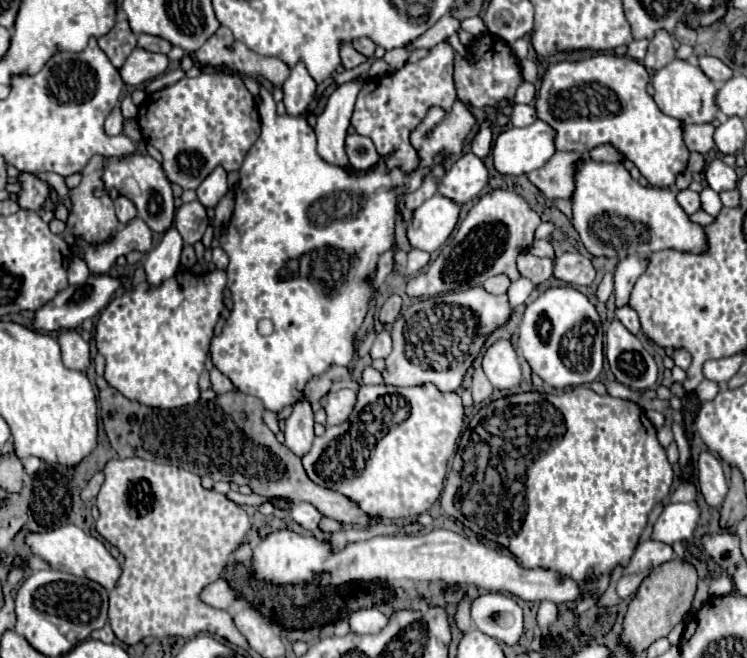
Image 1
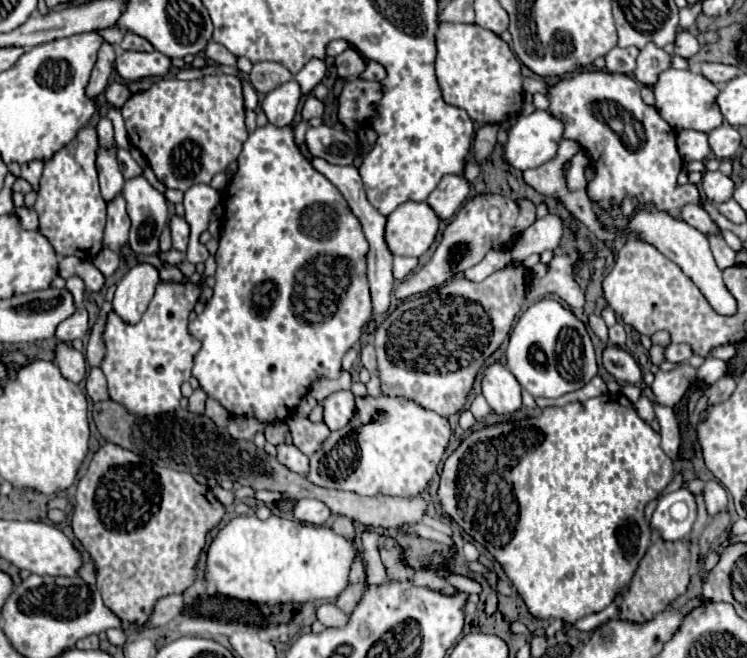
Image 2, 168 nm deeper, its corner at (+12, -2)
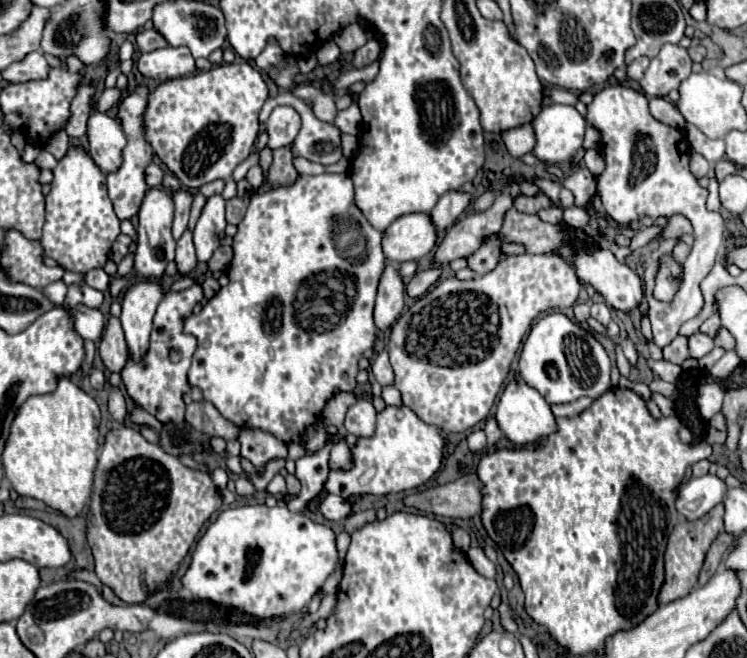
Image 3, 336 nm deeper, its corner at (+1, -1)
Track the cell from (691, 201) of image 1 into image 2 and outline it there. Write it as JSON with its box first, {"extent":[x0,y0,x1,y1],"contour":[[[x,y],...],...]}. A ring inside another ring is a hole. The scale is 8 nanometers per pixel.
{"extent":[680,204,718,234],"contour":[[[686,204],[686,206],[680,210],[680,218],[682,218],[684,222],[688,222],[690,226],[698,228],[698,230],[704,232],[704,234],[710,234],[710,232],[716,232],[716,234],[718,234],[716,224],[714,224],[712,218],[704,212],[704,208],[698,206],[698,204]]]}

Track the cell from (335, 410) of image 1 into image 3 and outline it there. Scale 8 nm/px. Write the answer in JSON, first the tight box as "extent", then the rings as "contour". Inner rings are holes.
{"extent":[345,399,377,437],"contour":[[[359,399],[347,411],[345,429],[349,433],[353,433],[355,437],[371,437],[375,433],[375,415],[377,415],[377,411],[375,411],[373,403]]]}

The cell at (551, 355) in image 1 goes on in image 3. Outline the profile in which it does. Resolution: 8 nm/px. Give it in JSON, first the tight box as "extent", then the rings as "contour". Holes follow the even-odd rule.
{"extent":[519,313,611,405],"contour":[[[549,313],[539,319],[523,343],[519,357],[519,373],[523,381],[537,389],[549,405],[571,403],[579,397],[601,397],[607,389],[611,389],[609,369],[611,361],[603,345],[577,323],[569,321],[563,313]]]}

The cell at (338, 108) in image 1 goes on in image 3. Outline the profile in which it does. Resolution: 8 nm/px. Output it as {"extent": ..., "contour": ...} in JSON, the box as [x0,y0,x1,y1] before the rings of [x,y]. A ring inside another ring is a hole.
{"extent":[375,263,403,331],"contour":[[[393,263],[387,265],[381,283],[379,283],[379,291],[377,291],[377,301],[375,301],[375,325],[379,331],[389,329],[401,315],[403,311],[403,281],[397,273],[397,267]]]}

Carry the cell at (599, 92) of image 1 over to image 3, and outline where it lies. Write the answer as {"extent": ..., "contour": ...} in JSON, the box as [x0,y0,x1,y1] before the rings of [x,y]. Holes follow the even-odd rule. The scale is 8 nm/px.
{"extent":[587,85,725,347],"contour":[[[609,85],[603,91],[599,91],[593,99],[593,103],[589,105],[589,113],[587,119],[601,131],[603,139],[601,139],[601,151],[605,157],[605,171],[597,177],[597,191],[601,195],[603,207],[609,213],[609,217],[617,223],[629,223],[633,219],[643,219],[645,215],[651,219],[657,217],[671,217],[671,215],[685,215],[691,225],[693,225],[693,251],[691,255],[685,259],[685,281],[681,291],[675,295],[675,299],[671,303],[661,303],[655,299],[647,301],[647,315],[651,319],[651,327],[653,327],[653,341],[659,347],[667,347],[679,333],[679,327],[701,313],[703,309],[703,295],[699,291],[699,283],[705,279],[705,275],[711,271],[711,267],[715,265],[715,257],[717,251],[723,243],[723,231],[725,231],[725,223],[723,217],[719,213],[711,213],[705,209],[705,201],[707,201],[707,189],[703,189],[697,179],[691,175],[689,171],[689,149],[685,147],[685,139],[683,133],[677,127],[669,127],[657,119],[651,117],[649,113],[649,103],[647,97],[641,91],[635,91],[629,85]],[[635,157],[637,157],[637,177],[631,177],[631,171],[635,167]]]}

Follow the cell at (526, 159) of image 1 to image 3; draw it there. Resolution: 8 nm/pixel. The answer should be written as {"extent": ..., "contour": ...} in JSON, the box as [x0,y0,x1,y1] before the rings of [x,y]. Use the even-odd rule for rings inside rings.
{"extent":[533,105,585,165],"contour":[[[549,105],[533,119],[537,145],[533,149],[535,157],[555,165],[571,161],[577,149],[583,145],[585,119],[571,105]]]}

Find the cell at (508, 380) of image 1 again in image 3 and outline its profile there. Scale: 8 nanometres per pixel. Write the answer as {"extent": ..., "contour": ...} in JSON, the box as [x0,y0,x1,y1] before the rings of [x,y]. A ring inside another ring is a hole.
{"extent":[495,381,557,445],"contour":[[[511,381],[505,391],[499,397],[497,403],[497,411],[495,411],[495,419],[499,423],[499,429],[505,433],[505,437],[513,443],[513,445],[529,445],[529,443],[537,443],[541,437],[553,435],[557,431],[557,421],[555,415],[549,407],[549,403],[539,395],[539,391],[531,389],[527,383],[523,381]]]}

